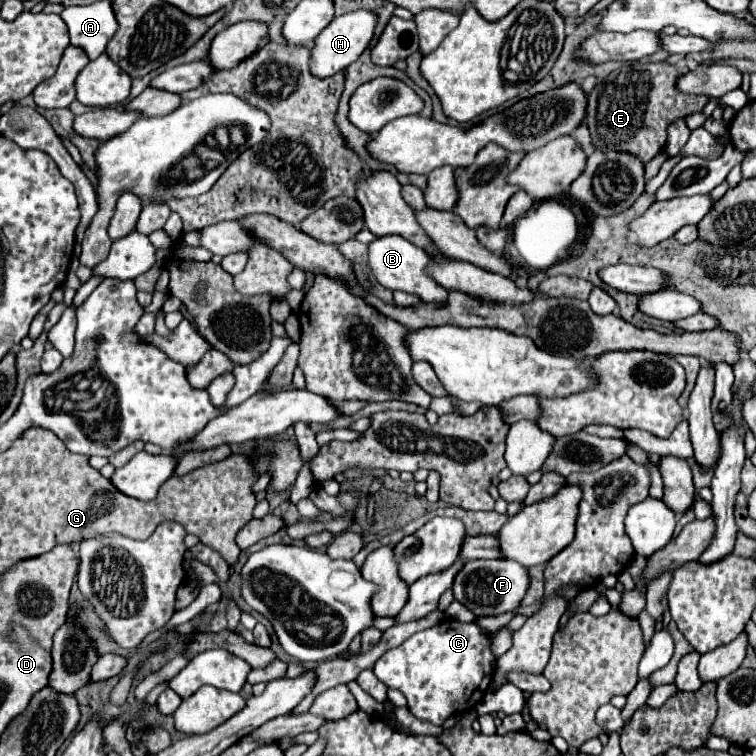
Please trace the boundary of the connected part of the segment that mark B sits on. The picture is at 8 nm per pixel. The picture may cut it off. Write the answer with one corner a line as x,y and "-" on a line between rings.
378,237
370,243
370,265
372,273
380,285
392,291
404,291
420,297
424,303
444,303
448,299
448,291
436,283
428,273
426,267
430,265
430,257
420,247
404,241
404,237

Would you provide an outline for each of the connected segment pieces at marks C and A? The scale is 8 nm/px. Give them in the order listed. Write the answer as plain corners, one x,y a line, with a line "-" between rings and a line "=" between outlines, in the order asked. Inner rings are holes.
444,619
440,625
418,631
402,645
386,651
374,663
372,671
382,683
404,693
414,717
442,725
450,715
474,709
484,697
496,663
490,641
492,635
482,631
476,621
458,623
454,619
=
98,1
84,7
66,7
60,17
68,27
70,45
82,49
90,61
106,51
108,41
118,29
110,1

